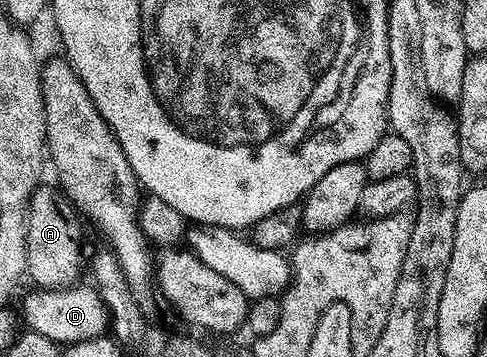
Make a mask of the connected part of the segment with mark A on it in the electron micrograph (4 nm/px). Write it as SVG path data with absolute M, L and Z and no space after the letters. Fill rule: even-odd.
M42 185L35 189L27 217L27 275L38 283L34 283L38 288L46 291L74 286L80 280L77 278L81 270L87 267L85 243L81 240L82 220L73 204L65 198L64 191L53 187Z

